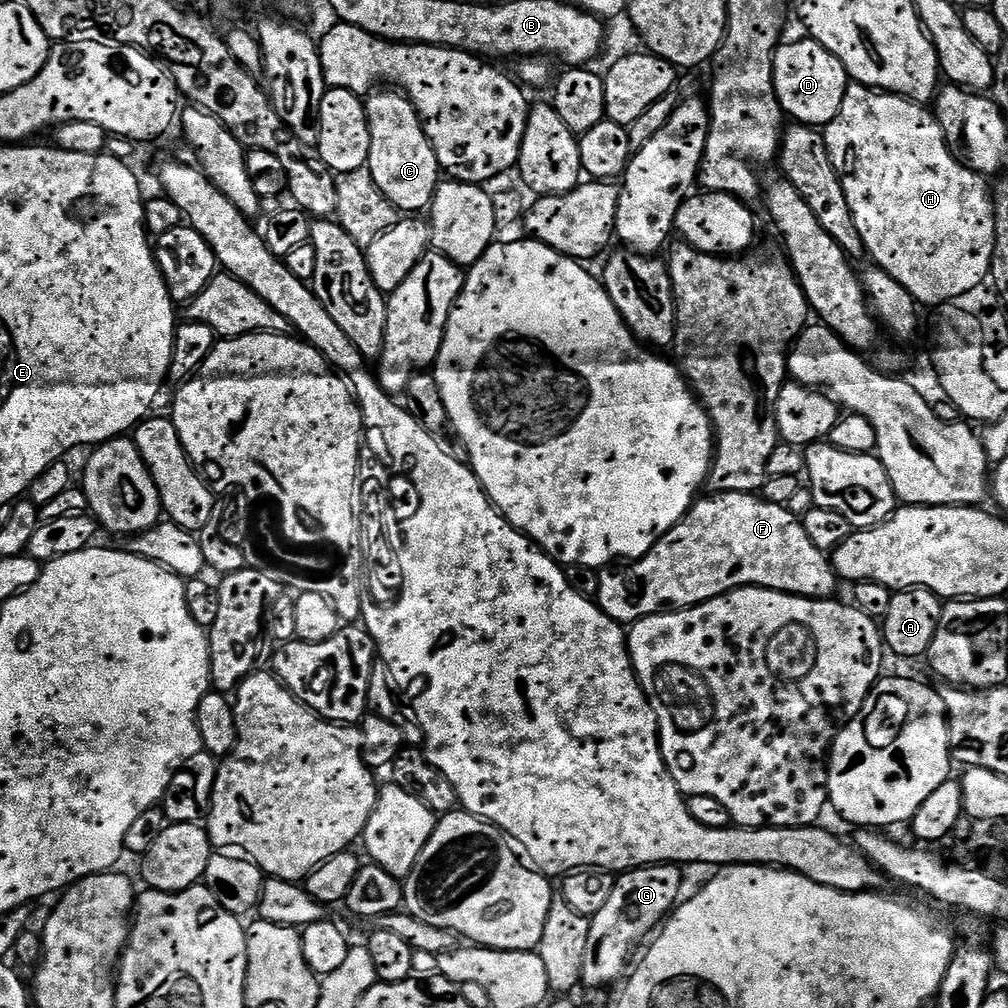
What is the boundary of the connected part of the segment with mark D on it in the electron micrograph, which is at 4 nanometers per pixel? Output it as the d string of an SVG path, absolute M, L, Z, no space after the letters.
M803 38L781 43L775 52L775 90L783 111L795 122L815 128L827 127L845 100L850 77L841 60L816 40Z

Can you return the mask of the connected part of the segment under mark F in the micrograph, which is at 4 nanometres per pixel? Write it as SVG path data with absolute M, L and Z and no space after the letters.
M717 492L708 494L703 498L697 499L691 510L684 515L683 520L679 524L675 524L668 533L661 538L658 543L653 546L646 555L625 563L623 566L612 566L599 569L600 581L598 582L598 594L596 595L596 603L600 605L600 609L605 612L611 620L617 620L621 626L631 626L637 620L646 618L647 616L657 616L660 612L669 610L679 610L681 608L692 608L696 604L704 604L708 600L713 600L719 596L726 596L729 592L733 592L735 588L769 588L775 592L788 592L792 596L811 596L813 598L828 598L833 595L832 592L838 585L838 577L832 568L832 561L822 550L818 550L818 546L814 546L814 542L810 542L804 529L804 522L801 517L793 514L787 506L783 504L771 504L765 500L763 495L753 494L751 492Z

